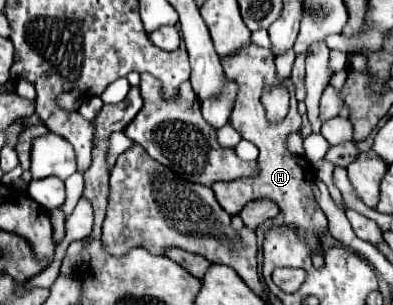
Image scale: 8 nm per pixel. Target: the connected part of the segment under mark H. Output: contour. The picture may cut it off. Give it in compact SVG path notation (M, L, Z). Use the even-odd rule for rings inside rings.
M250 41L238 53L222 57L222 67L224 67L226 77L238 85L238 95L236 95L234 111L230 115L230 123L232 123L232 127L236 127L236 131L240 131L242 139L252 141L258 147L258 151L260 151L260 155L258 155L260 173L254 179L238 179L238 181L232 181L232 183L214 183L212 189L216 193L216 199L222 205L222 209L228 211L230 215L236 215L246 203L250 203L254 199L260 199L260 197L278 203L280 215L274 219L274 225L296 227L300 231L300 235L304 235L304 239L308 239L308 243L312 243L312 265L322 267L324 257L320 255L318 243L320 243L322 233L328 227L328 221L326 221L326 215L322 213L322 209L318 207L318 203L314 201L314 195L310 191L310 183L306 181L306 171L298 163L298 157L288 153L288 149L284 145L288 133L298 131L300 125L302 125L302 119L300 119L297 108L298 101L295 97L294 84L290 79L286 81L286 87L290 91L288 115L282 121L272 123L272 121L266 119L264 105L260 101L264 87L280 83L278 77L276 77L276 65L274 65L272 53Z

